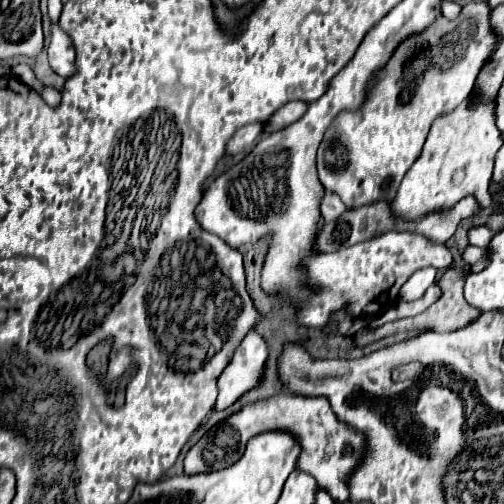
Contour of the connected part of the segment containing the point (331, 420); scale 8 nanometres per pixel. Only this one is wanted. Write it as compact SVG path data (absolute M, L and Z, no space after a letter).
M281 393L267 401L259 401L255 405L243 407L239 413L227 417L225 421L209 429L203 435L203 439L189 449L189 453L185 455L185 473L195 475L195 473L209 473L209 471L221 471L231 467L233 463L239 461L239 457L243 457L247 441L263 431L295 433L301 447L295 469L313 475L317 485L327 489L333 501L337 503L349 501L347 483L351 479L351 471L363 461L365 439L363 433L357 433L347 423L339 421L339 417L333 413L325 397L303 397L303 395Z

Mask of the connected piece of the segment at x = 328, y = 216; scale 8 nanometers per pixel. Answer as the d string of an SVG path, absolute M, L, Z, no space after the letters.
M325 189L323 203L321 203L323 221L335 221L335 219L339 219L339 215L343 215L343 211L347 211L347 207L341 203L341 199L335 193Z

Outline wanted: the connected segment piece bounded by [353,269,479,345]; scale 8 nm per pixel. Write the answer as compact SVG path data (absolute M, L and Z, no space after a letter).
M447 269L443 279L437 283L441 289L443 289L443 295L439 301L435 301L423 315L417 315L417 317L411 317L411 319L399 319L399 321L393 321L393 323L387 323L375 331L367 331L367 329L361 329L353 341L355 345L369 345L377 339L383 339L385 335L391 335L391 333L397 333L401 329L461 329L465 325L469 325L471 321L475 321L479 317L479 311L473 309L465 299L463 299L463 277L465 273L459 271L459 269Z

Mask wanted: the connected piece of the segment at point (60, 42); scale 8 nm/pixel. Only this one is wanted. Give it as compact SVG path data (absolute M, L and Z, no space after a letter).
M51 25L49 61L51 61L51 67L59 71L59 75L63 77L75 73L75 47L71 39L57 25Z

